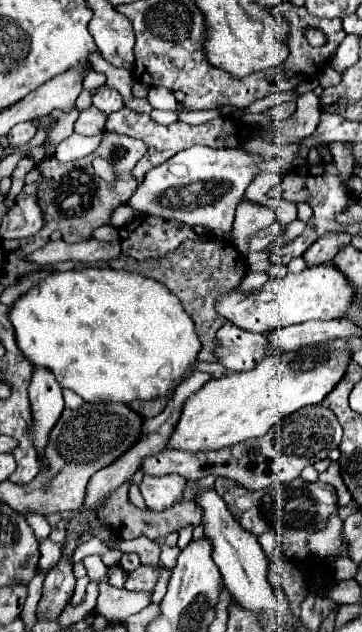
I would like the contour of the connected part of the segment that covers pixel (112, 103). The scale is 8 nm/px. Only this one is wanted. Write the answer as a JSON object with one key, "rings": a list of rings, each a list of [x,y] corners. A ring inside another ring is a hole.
{"rings":[[[108,86],[98,88],[98,94],[92,98],[92,104],[96,108],[100,108],[104,114],[112,114],[112,112],[116,112],[116,110],[120,110],[124,106],[122,96],[116,90],[108,88]]]}

